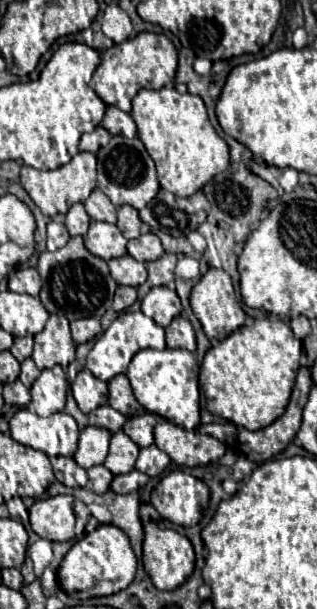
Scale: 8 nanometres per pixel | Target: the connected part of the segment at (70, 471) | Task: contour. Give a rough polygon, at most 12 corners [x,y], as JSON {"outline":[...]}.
{"outline":[[67,456],[50,458],[55,478],[69,488],[87,486],[87,472]]}

